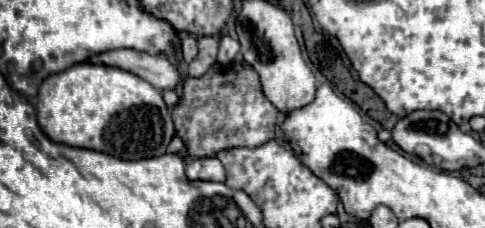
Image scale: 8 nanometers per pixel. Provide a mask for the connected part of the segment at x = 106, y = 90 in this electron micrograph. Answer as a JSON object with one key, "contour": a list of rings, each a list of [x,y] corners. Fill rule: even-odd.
{"contour":[[[80,62],[48,76],[40,86],[36,112],[38,124],[50,140],[92,148],[122,160],[160,156],[174,136],[172,114],[162,94],[136,74],[106,64]],[[108,124],[110,132],[104,132]]]}

